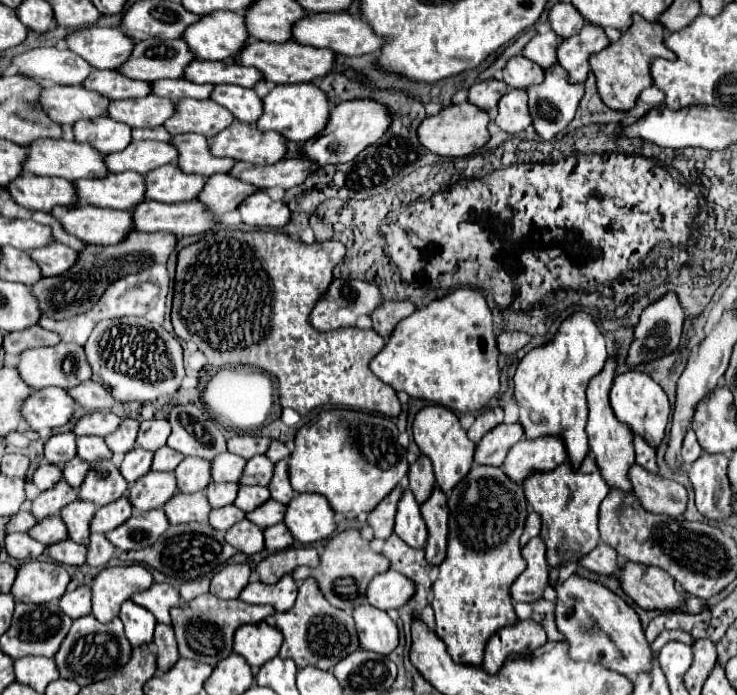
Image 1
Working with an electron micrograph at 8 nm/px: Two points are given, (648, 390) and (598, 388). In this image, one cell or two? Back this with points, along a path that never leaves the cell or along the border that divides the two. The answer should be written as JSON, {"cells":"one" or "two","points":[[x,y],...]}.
{"cells":"two","points":[[616,376],[610,391],[610,405],[613,408],[613,412],[615,412],[615,416],[621,422],[628,424],[630,431],[634,434]]}

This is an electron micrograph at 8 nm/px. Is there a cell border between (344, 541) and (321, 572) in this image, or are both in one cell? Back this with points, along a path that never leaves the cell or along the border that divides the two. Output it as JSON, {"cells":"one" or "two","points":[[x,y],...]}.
{"cells":"one","points":[[339,561]]}

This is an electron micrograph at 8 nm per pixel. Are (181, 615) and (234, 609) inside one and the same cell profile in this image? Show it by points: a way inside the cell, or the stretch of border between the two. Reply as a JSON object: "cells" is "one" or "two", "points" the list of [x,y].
{"cells":"one","points":[[207,614]]}

